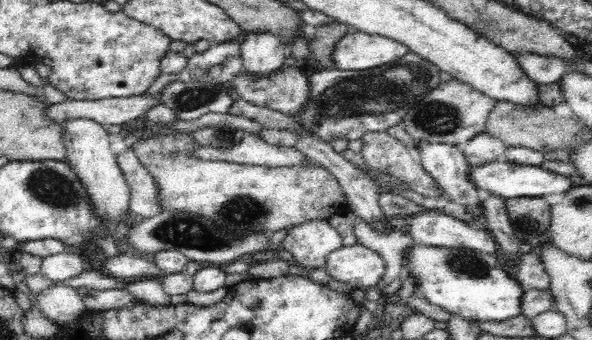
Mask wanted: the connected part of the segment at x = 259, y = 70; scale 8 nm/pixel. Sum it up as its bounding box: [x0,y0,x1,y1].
[240,33,289,78]

